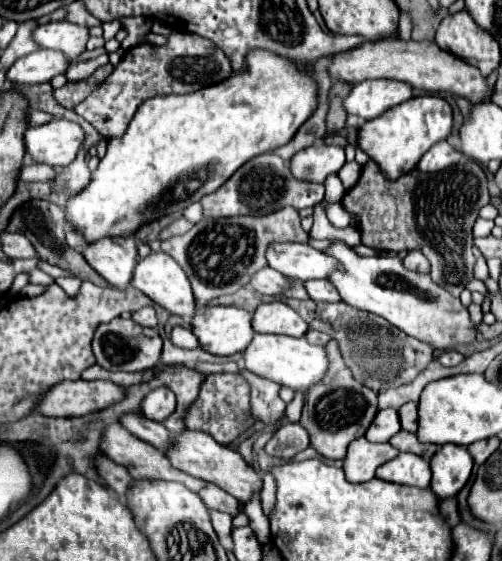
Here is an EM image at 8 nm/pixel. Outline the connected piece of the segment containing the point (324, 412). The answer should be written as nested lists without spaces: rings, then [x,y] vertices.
[[[337,341],[327,343],[327,353],[331,359],[329,371],[325,379],[319,385],[313,385],[307,391],[307,399],[303,405],[303,415],[301,415],[301,425],[307,427],[311,435],[311,445],[325,457],[325,459],[345,459],[347,447],[351,441],[359,439],[365,435],[367,427],[375,419],[379,407],[377,407],[377,393],[365,385],[361,385],[351,369],[345,365],[341,357],[341,349]]]

